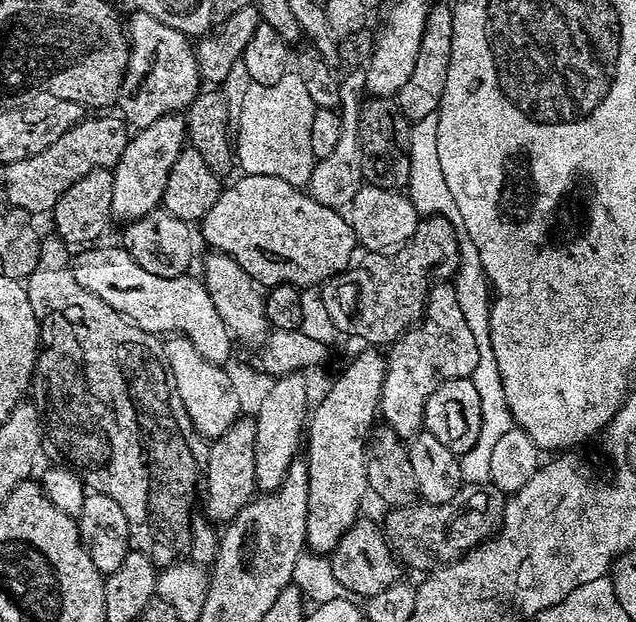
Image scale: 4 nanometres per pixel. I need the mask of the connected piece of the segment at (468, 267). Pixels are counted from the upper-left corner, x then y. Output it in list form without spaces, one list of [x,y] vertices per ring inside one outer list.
[[[464,236],[460,238],[460,269],[454,279],[458,304],[462,304],[462,316],[466,316],[466,324],[470,324],[470,332],[474,332],[474,340],[478,344],[478,368],[474,368],[471,380],[474,388],[478,388],[478,400],[482,400],[482,428],[474,448],[459,455],[460,477],[464,482],[486,482],[490,479],[490,455],[494,452],[494,444],[514,425],[512,413],[506,404],[506,392],[502,386],[502,376],[498,372],[498,360],[494,358],[494,348],[490,342],[490,312],[494,297],[492,287],[482,268],[482,260],[478,256],[478,248],[474,248],[474,240]]]

